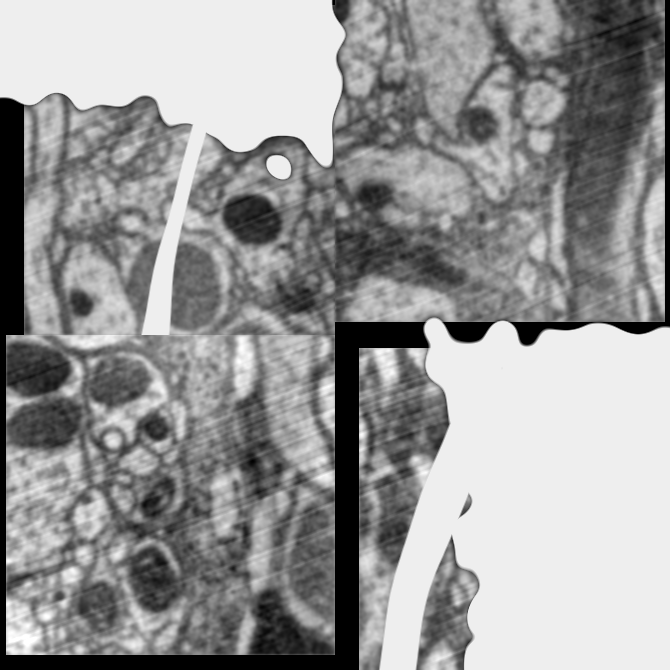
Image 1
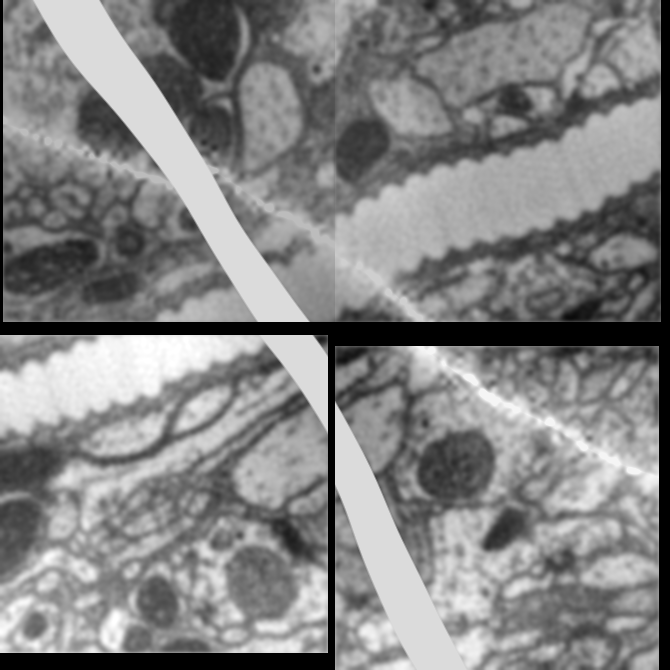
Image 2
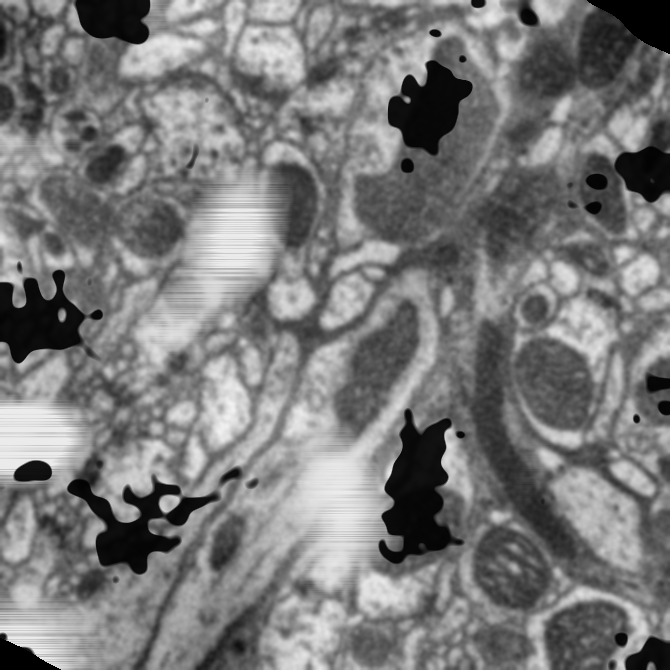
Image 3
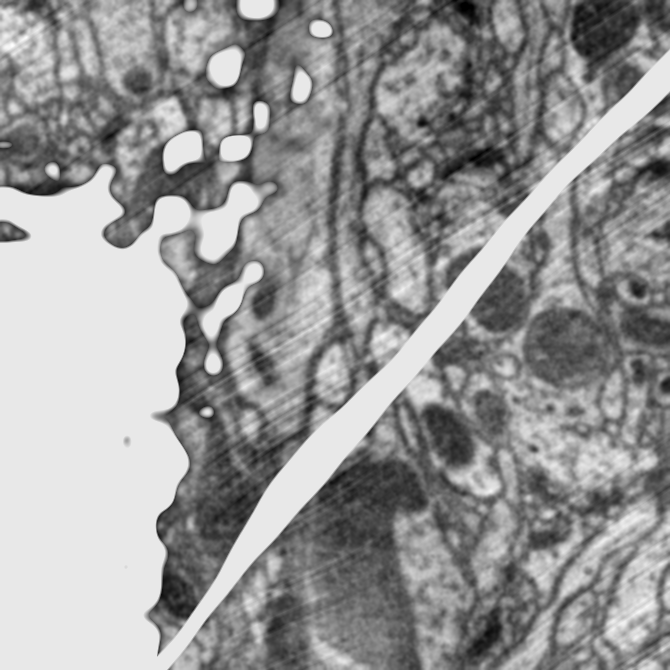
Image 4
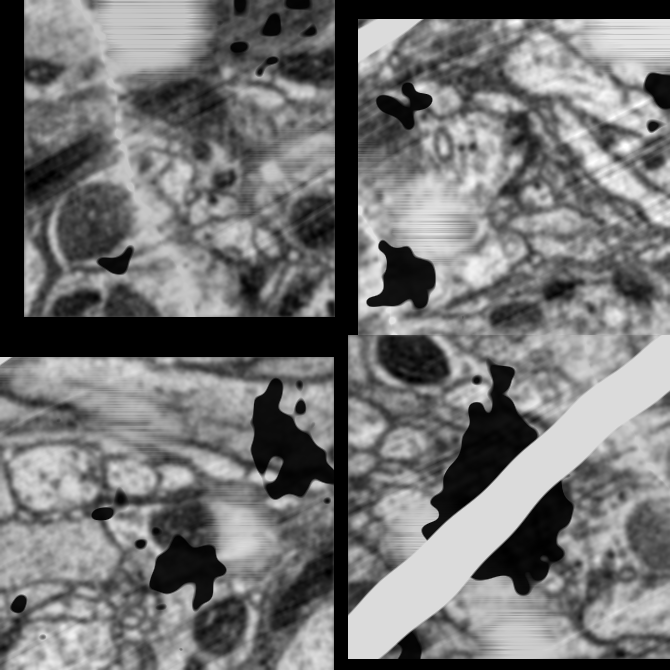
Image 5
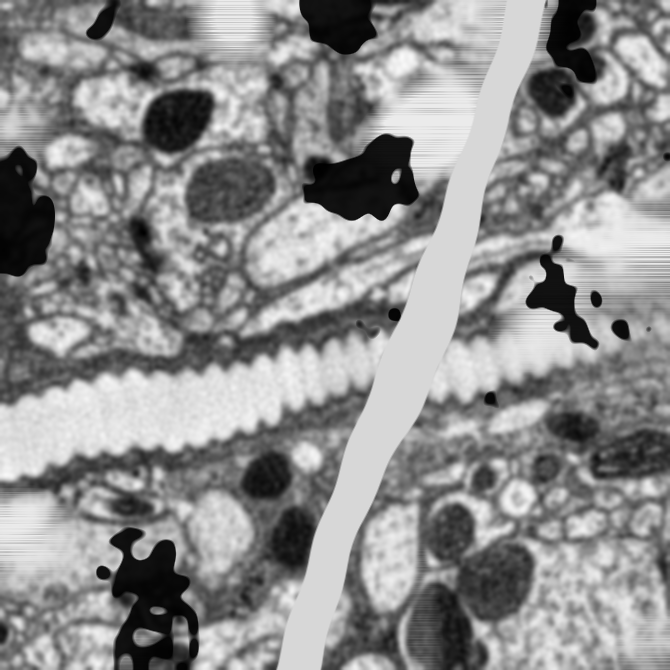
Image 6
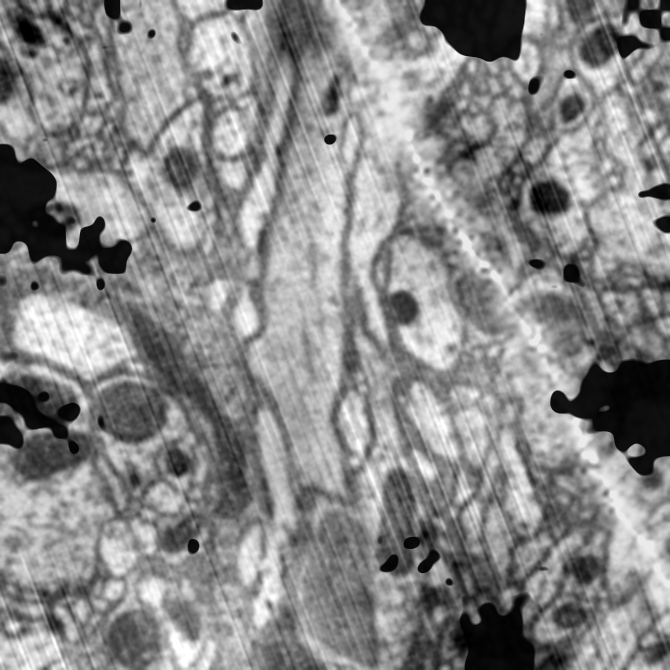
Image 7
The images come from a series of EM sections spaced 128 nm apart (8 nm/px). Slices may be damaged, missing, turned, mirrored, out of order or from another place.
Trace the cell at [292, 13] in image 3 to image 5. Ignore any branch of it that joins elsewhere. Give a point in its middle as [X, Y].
[657, 163]

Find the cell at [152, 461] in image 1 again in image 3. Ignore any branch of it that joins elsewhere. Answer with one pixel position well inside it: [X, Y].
[564, 276]

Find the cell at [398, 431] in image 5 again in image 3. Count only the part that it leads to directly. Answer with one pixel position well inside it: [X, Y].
[15, 543]

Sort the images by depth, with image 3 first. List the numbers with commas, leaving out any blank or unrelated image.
3, 4, 5, 7, 1, 6, 2

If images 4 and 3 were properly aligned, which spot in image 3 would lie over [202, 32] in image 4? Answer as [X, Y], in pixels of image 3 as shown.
[294, 652]

